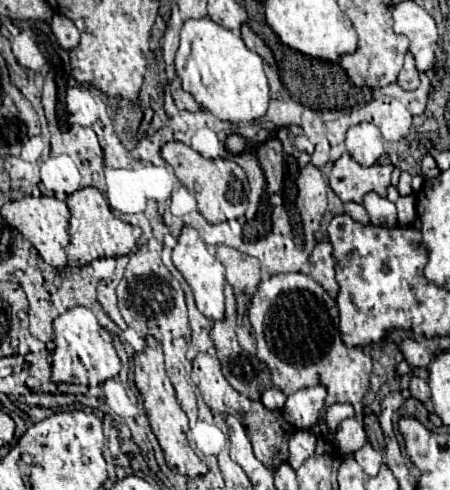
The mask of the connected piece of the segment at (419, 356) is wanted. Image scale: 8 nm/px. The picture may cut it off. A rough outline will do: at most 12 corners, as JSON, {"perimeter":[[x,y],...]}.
{"perimeter":[[414,339],[400,345],[410,367],[426,369],[430,353]]}

